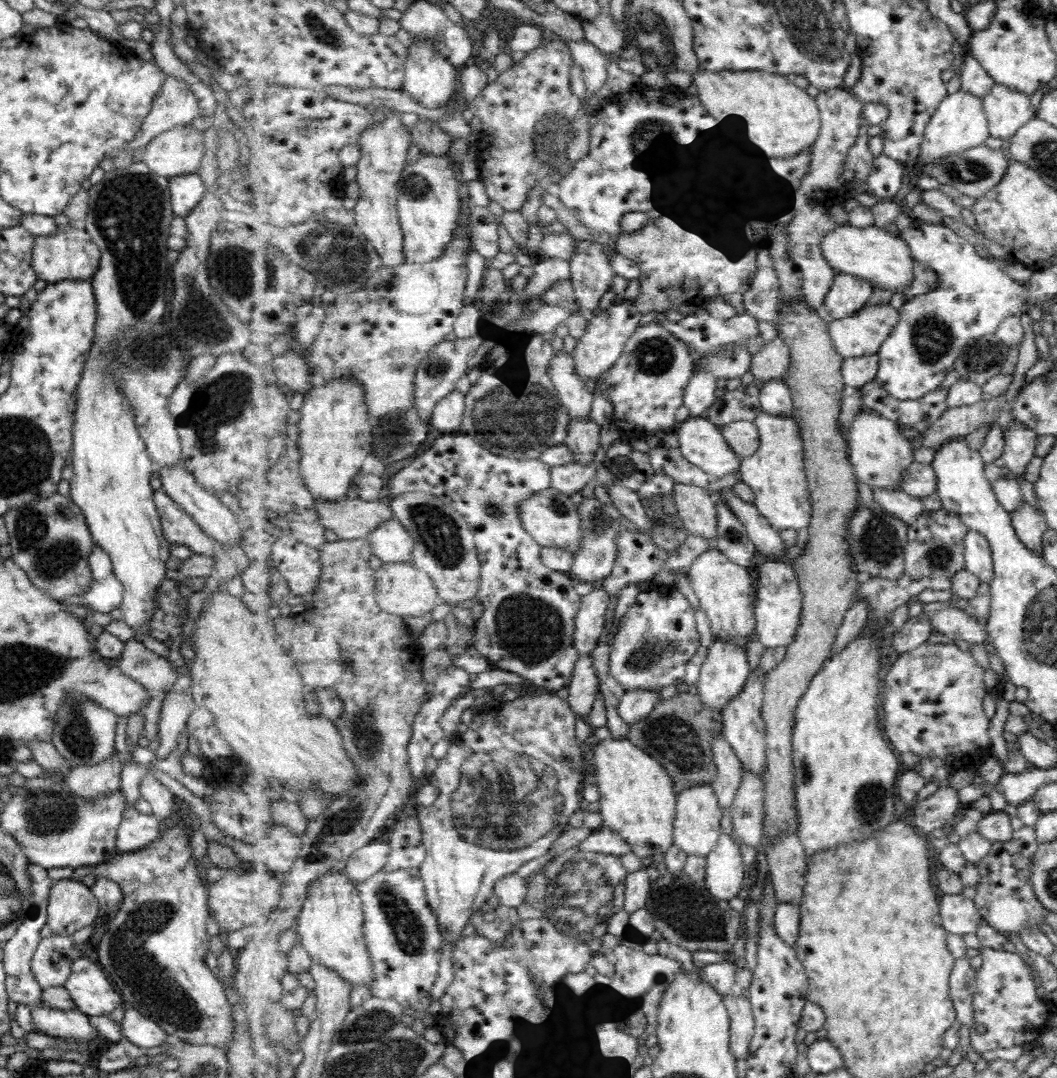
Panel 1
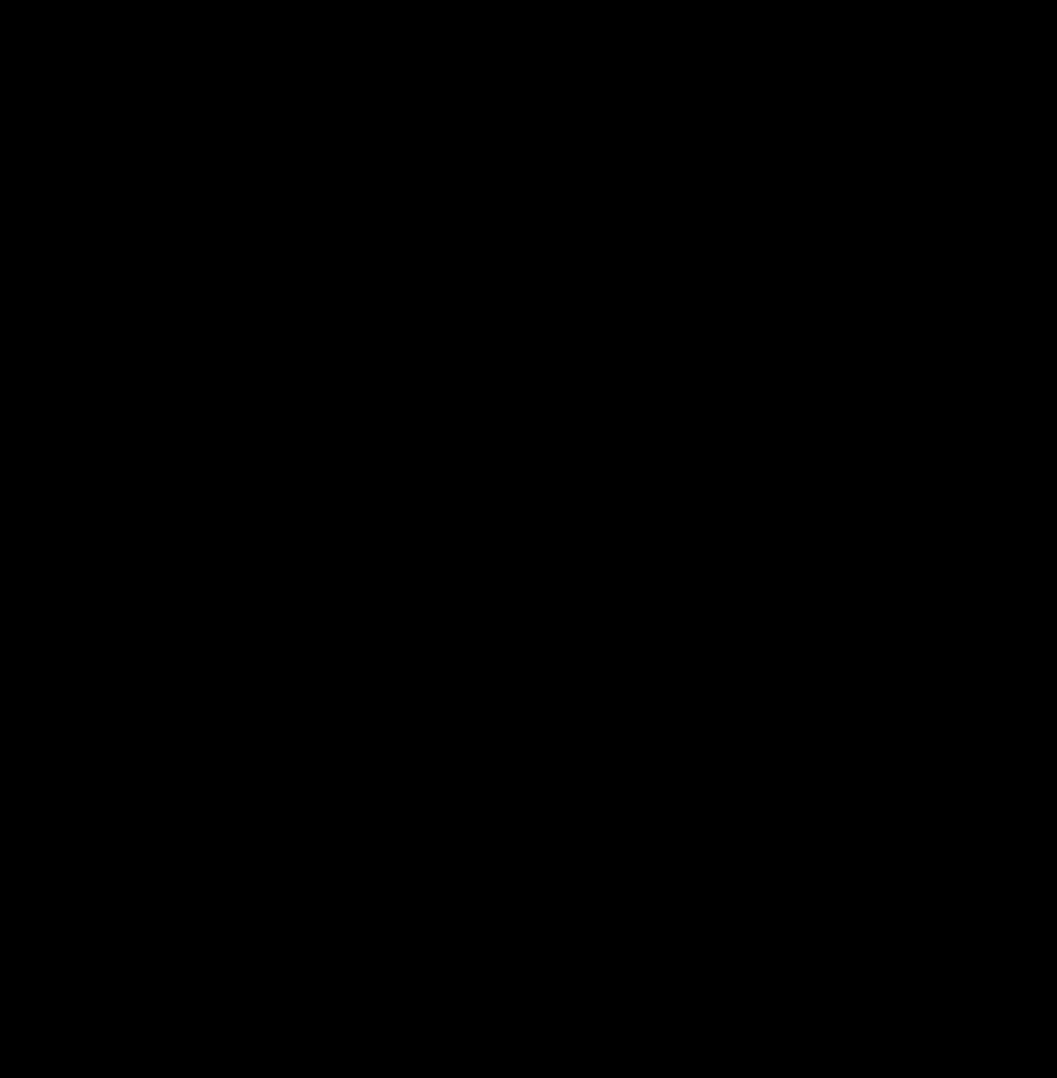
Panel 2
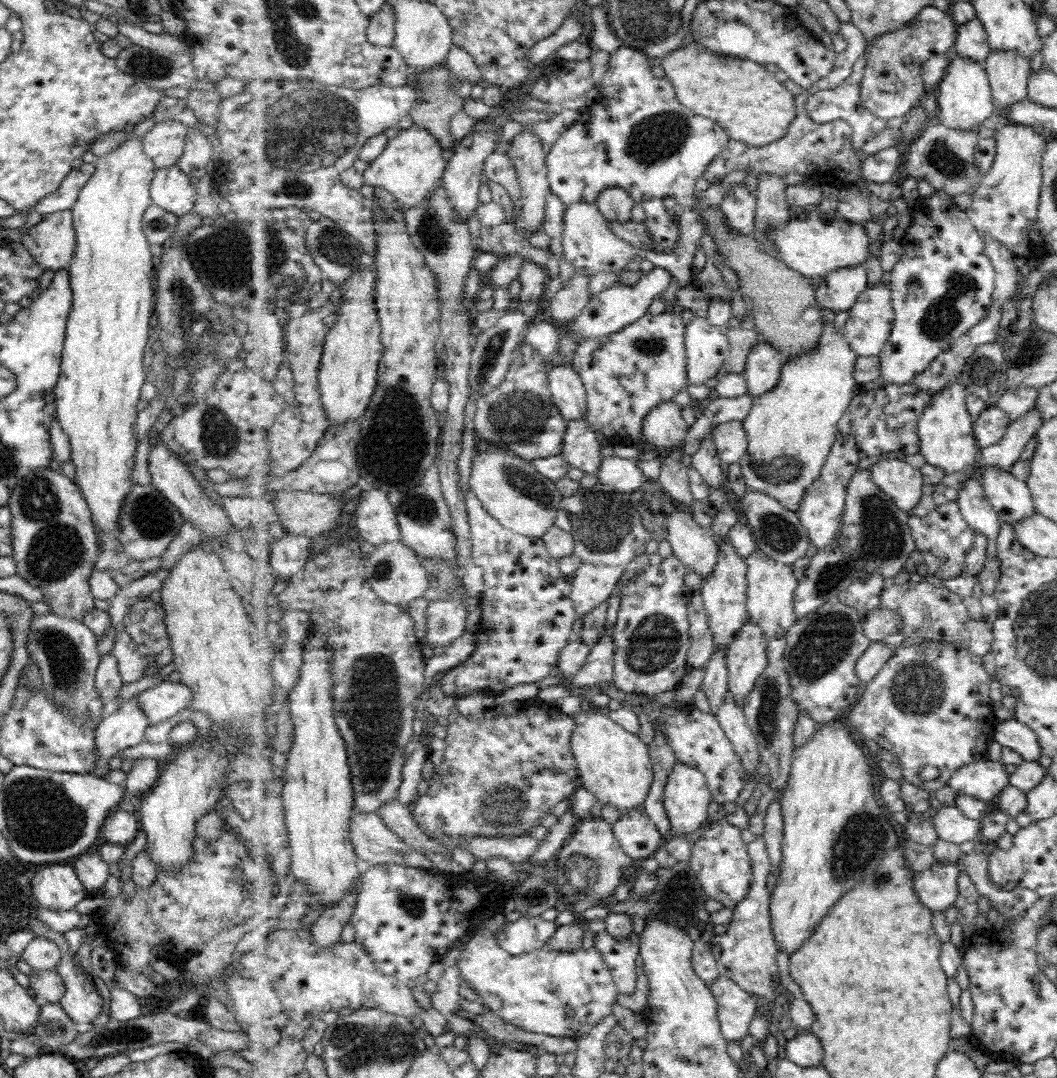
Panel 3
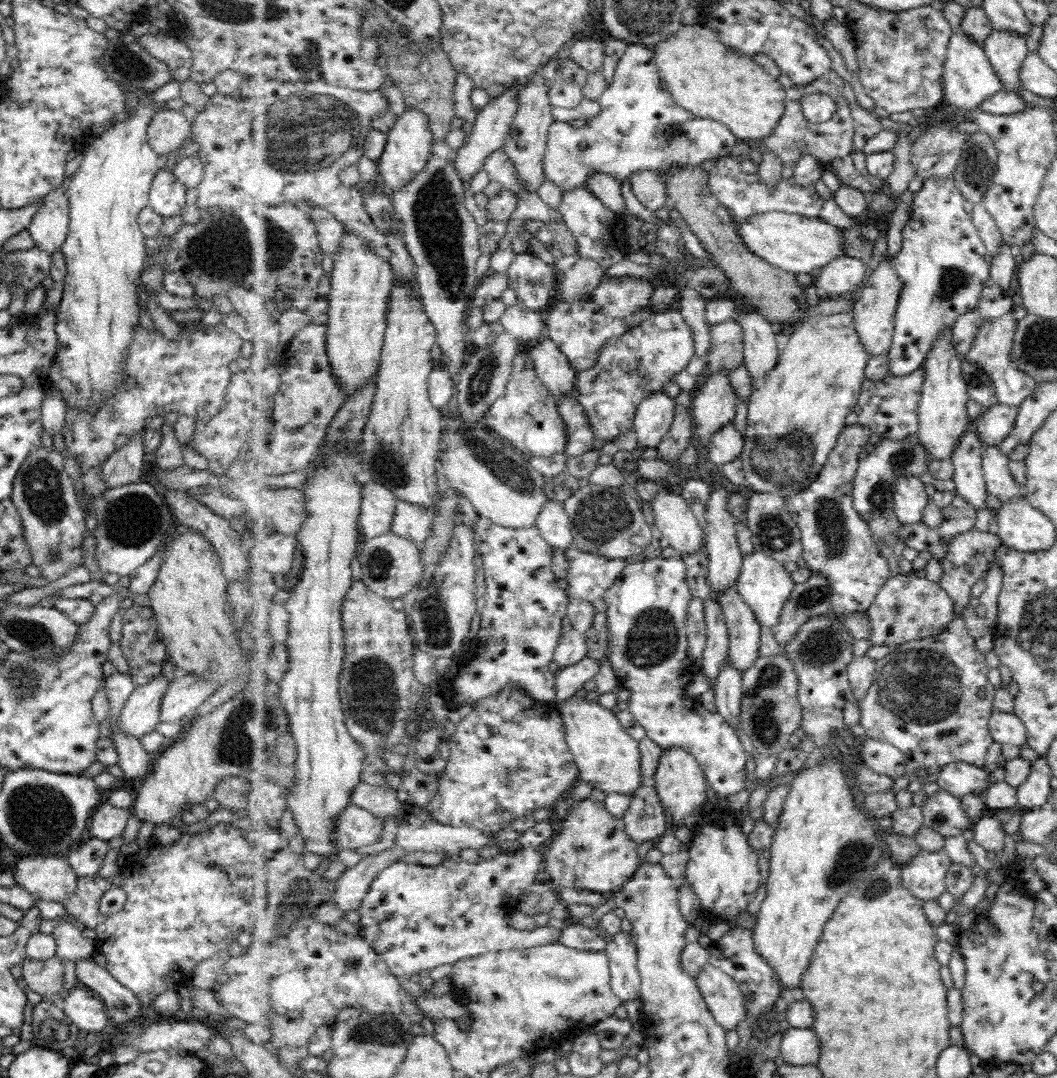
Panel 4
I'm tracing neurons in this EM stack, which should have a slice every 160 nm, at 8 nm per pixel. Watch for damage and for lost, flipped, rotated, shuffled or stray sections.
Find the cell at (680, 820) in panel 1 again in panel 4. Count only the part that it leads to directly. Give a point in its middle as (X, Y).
(682, 787)

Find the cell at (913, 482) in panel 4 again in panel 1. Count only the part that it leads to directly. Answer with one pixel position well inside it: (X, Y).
(881, 454)

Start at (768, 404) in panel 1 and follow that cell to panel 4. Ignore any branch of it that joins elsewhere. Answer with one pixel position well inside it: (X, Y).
(761, 356)

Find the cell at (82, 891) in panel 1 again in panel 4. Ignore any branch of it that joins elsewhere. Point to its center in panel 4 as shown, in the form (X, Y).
(47, 878)

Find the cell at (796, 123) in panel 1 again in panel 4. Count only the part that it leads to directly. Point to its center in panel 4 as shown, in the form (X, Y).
(705, 76)

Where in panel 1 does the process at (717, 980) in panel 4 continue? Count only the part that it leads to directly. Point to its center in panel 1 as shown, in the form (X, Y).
(744, 1023)

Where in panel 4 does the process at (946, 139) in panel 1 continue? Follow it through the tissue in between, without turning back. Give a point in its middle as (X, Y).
(969, 80)

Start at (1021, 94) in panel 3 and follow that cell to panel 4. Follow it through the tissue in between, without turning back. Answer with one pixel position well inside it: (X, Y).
(1008, 51)

